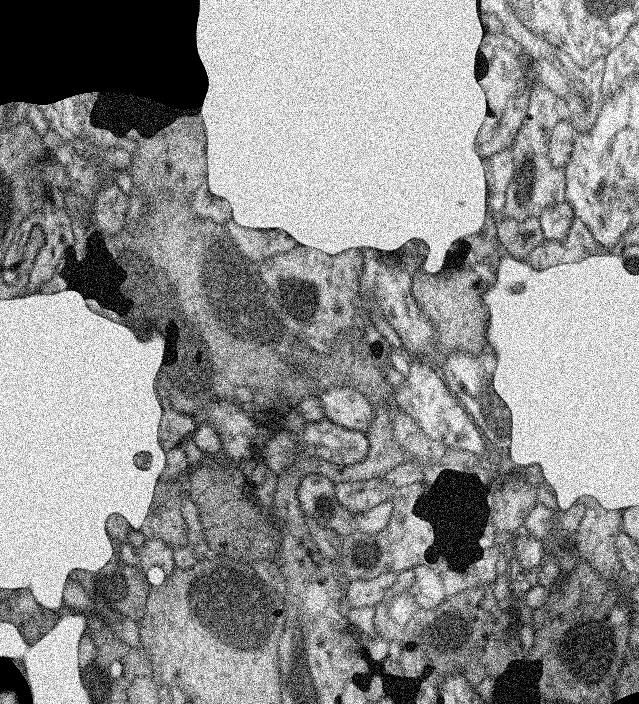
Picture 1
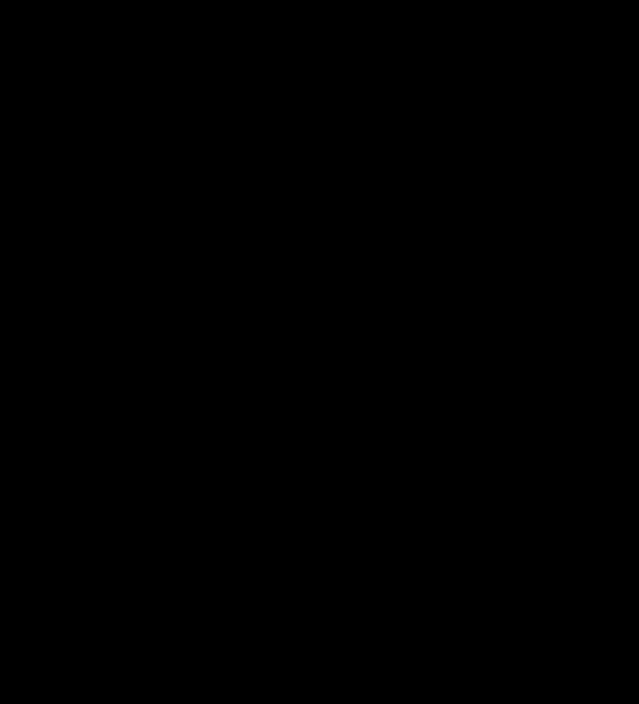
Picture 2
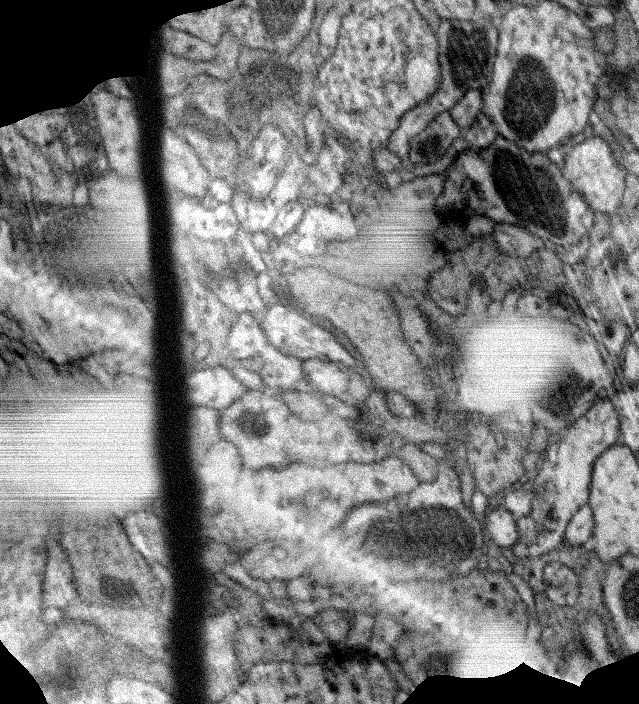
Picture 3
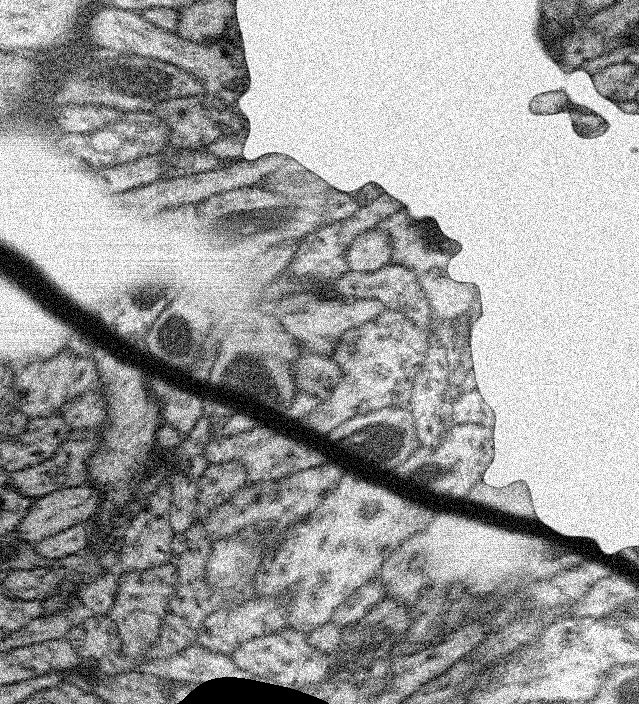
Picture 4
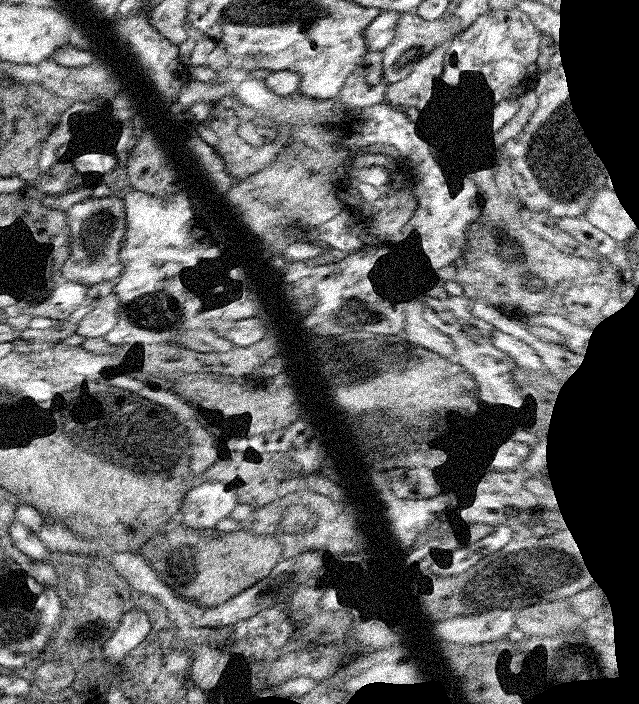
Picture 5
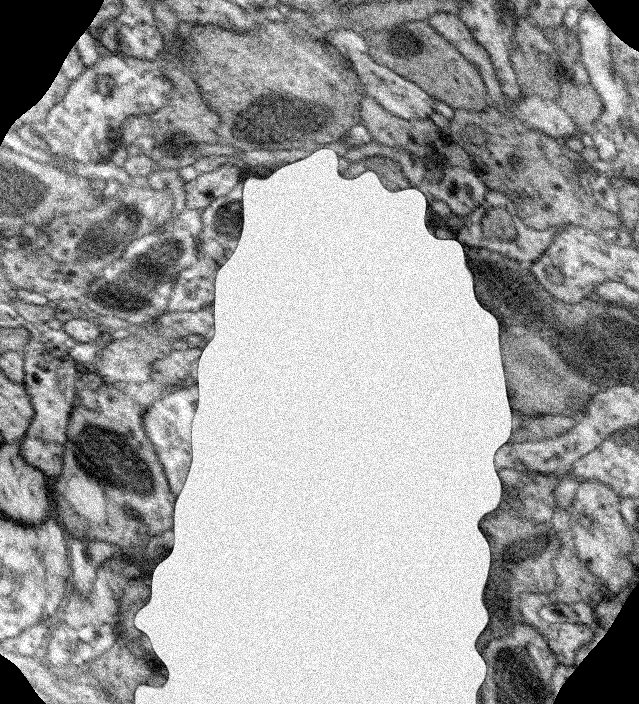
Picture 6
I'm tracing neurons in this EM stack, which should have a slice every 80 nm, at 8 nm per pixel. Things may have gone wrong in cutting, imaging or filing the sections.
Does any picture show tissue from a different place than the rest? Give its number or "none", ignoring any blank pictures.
4

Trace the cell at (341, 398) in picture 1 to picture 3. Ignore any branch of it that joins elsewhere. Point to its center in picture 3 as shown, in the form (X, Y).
(213, 387)

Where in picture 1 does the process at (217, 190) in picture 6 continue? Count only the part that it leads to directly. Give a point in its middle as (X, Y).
(368, 593)

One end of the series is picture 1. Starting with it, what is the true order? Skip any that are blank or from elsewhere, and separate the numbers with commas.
1, 5, 6, 3

